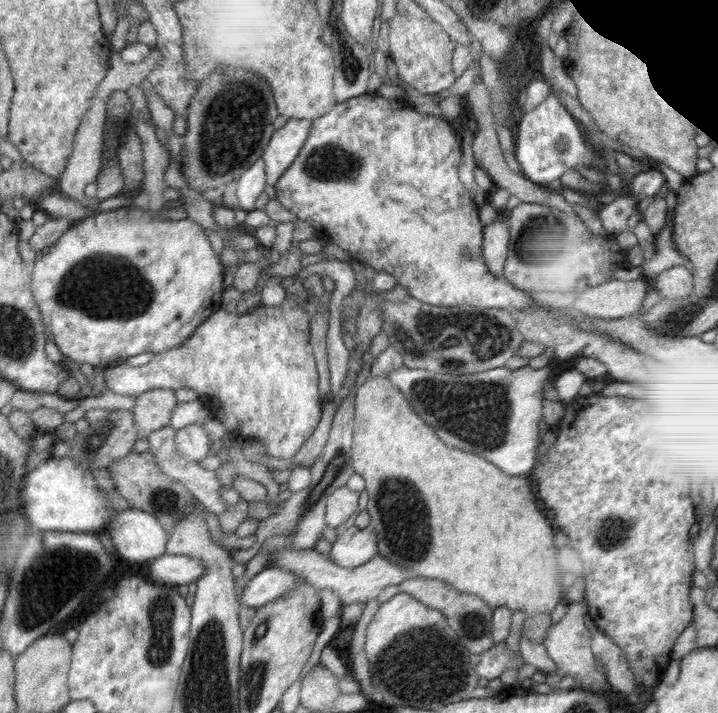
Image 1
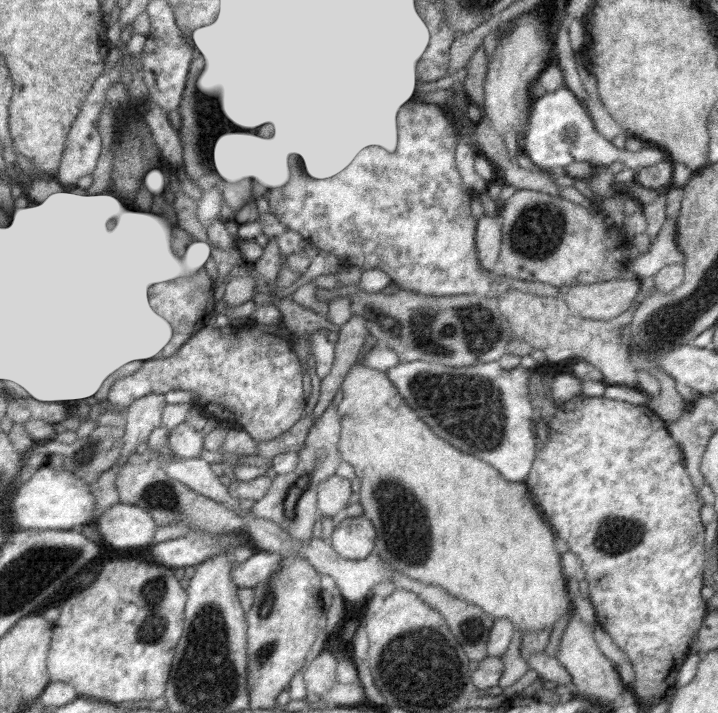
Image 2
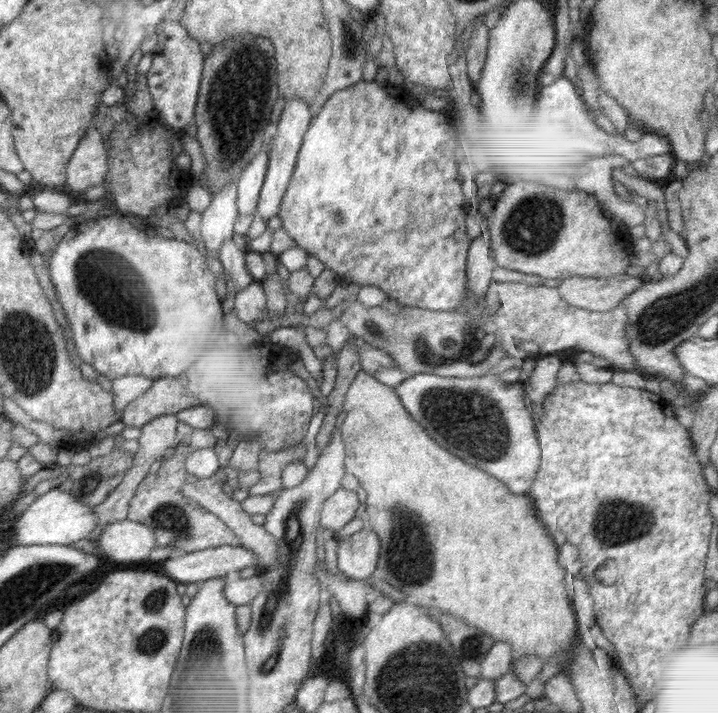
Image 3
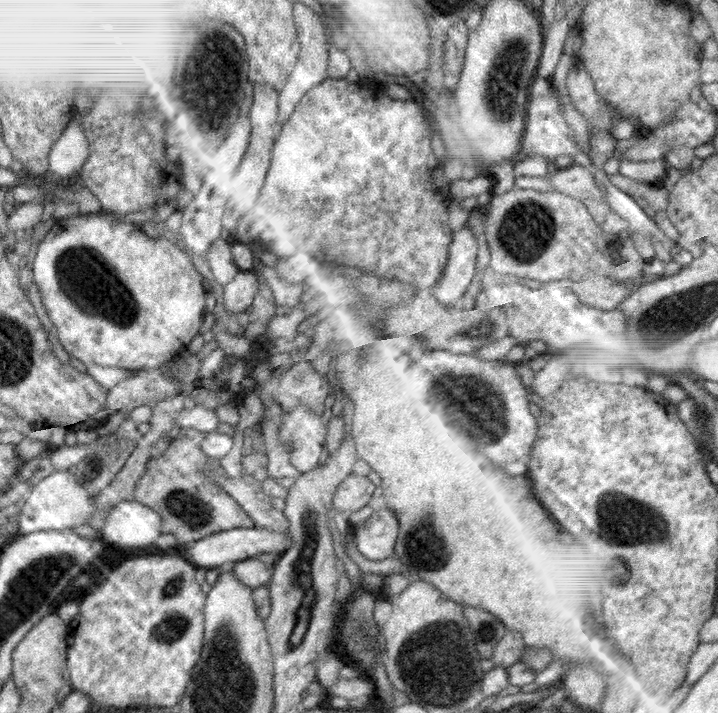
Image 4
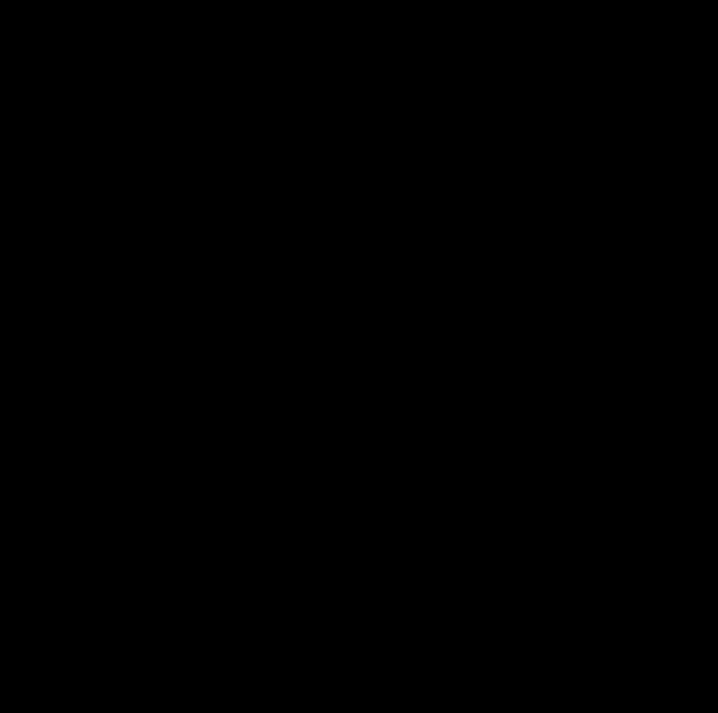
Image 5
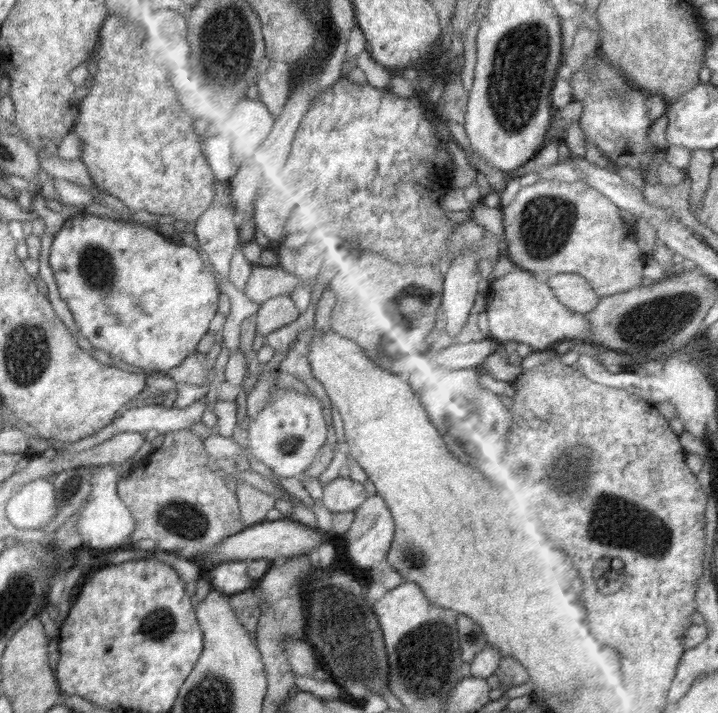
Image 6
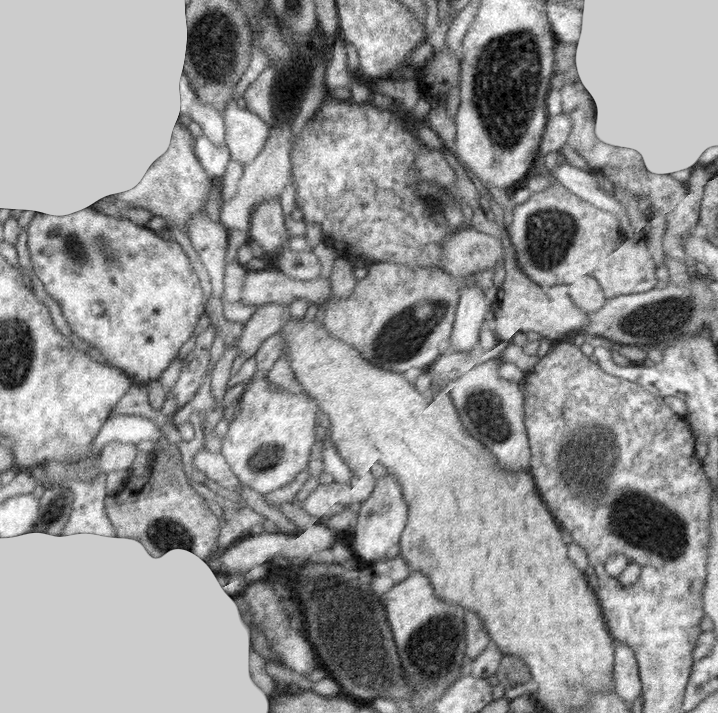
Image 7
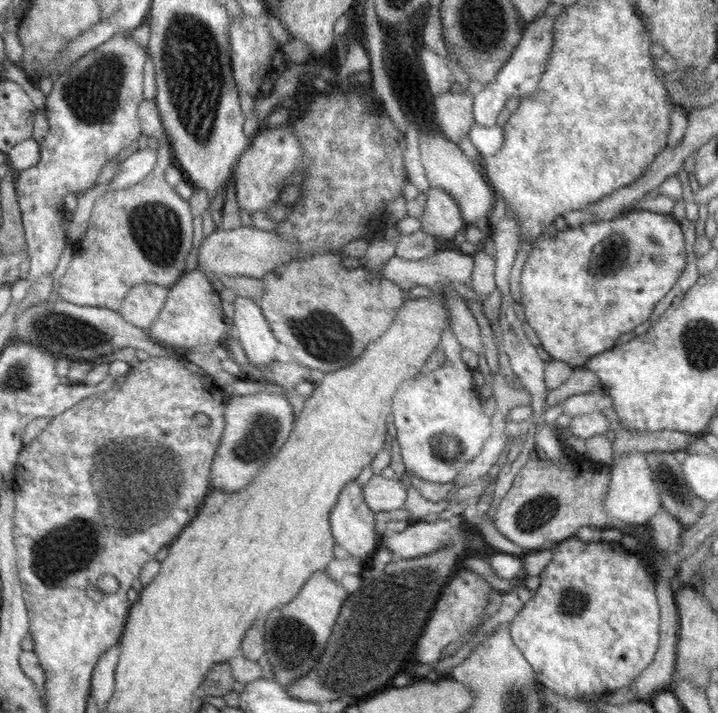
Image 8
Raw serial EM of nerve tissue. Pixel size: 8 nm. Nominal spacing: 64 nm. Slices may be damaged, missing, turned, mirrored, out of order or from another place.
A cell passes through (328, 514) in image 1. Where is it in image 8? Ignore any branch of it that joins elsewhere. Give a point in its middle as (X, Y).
(379, 495)

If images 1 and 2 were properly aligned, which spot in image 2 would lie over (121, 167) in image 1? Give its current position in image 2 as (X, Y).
(115, 163)

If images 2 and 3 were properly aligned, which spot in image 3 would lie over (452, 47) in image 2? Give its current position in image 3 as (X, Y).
(457, 33)

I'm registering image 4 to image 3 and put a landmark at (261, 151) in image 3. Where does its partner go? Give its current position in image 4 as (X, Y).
(233, 143)

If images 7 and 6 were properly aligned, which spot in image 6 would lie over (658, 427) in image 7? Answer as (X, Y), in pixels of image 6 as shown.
(650, 437)

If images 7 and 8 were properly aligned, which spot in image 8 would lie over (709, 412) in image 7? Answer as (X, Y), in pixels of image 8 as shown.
(1, 435)

